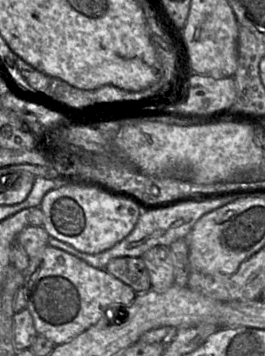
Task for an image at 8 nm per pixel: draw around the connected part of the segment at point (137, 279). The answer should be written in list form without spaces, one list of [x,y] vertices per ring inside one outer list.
[[[117,257],[108,262],[105,269],[138,293],[152,288],[149,272],[142,257]]]

